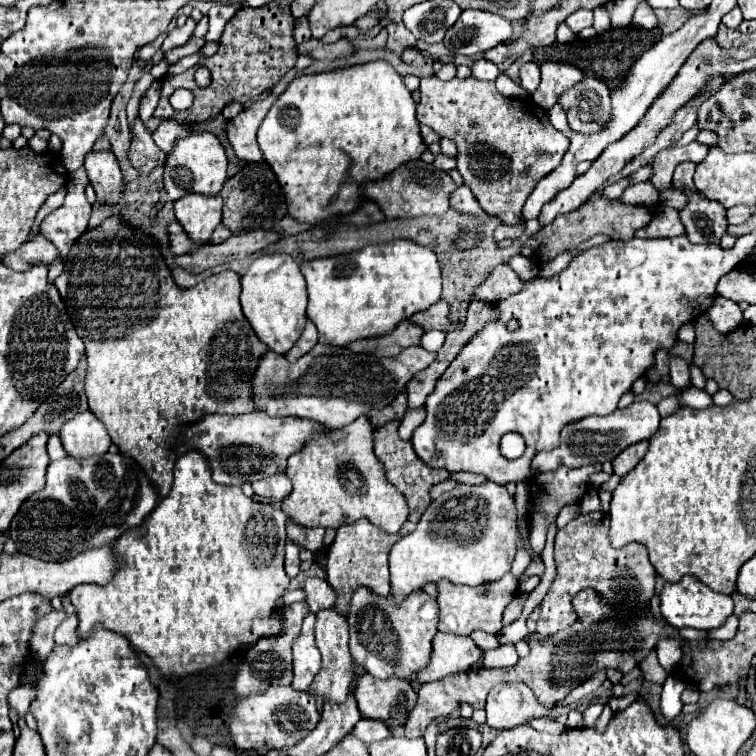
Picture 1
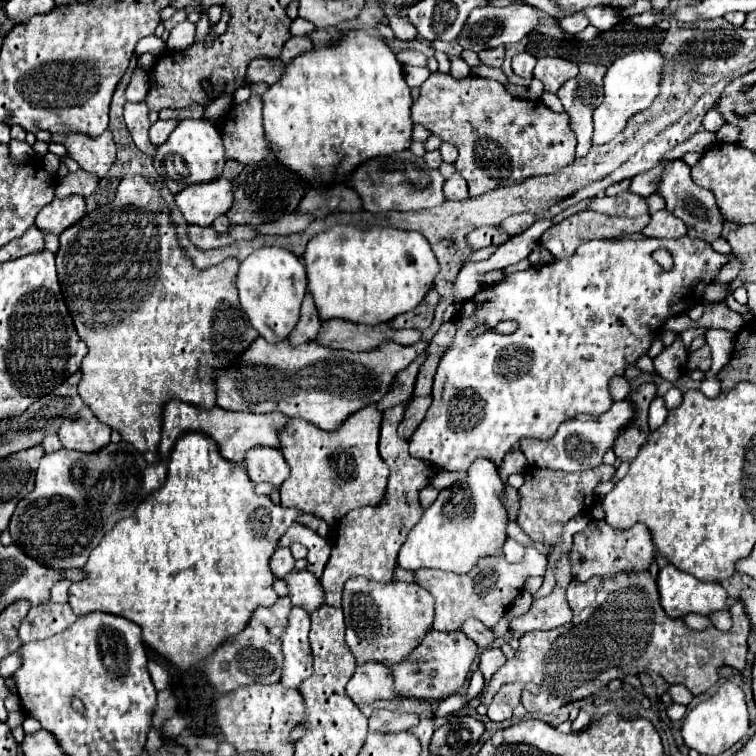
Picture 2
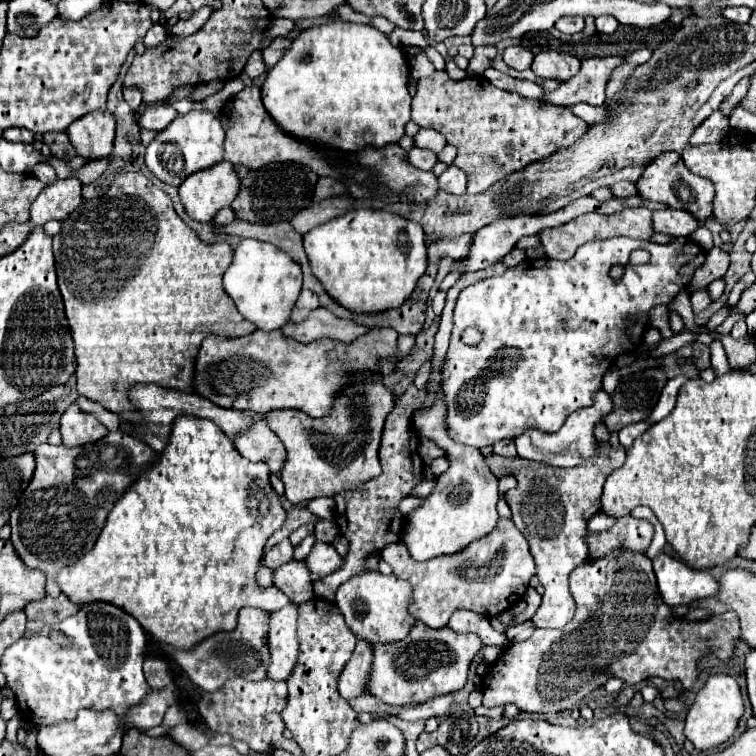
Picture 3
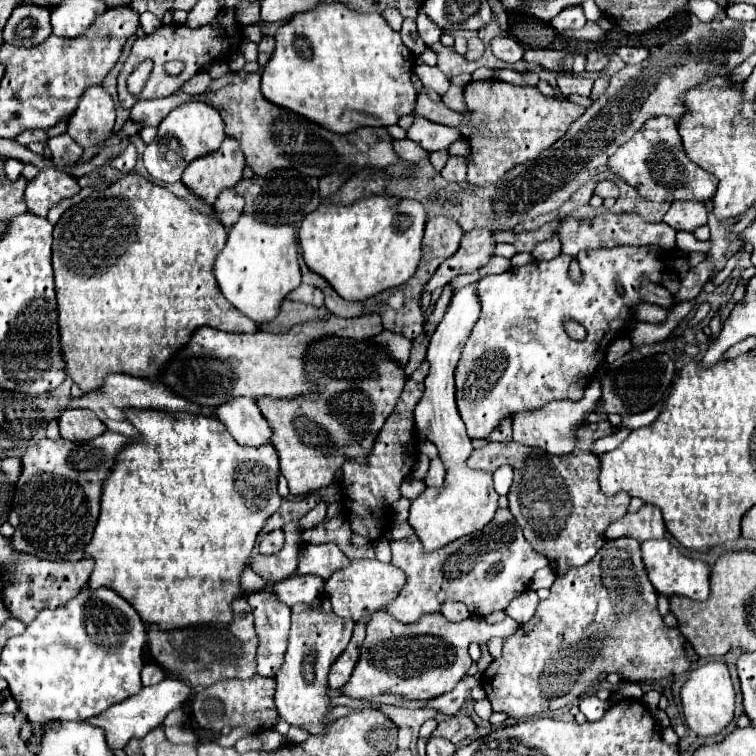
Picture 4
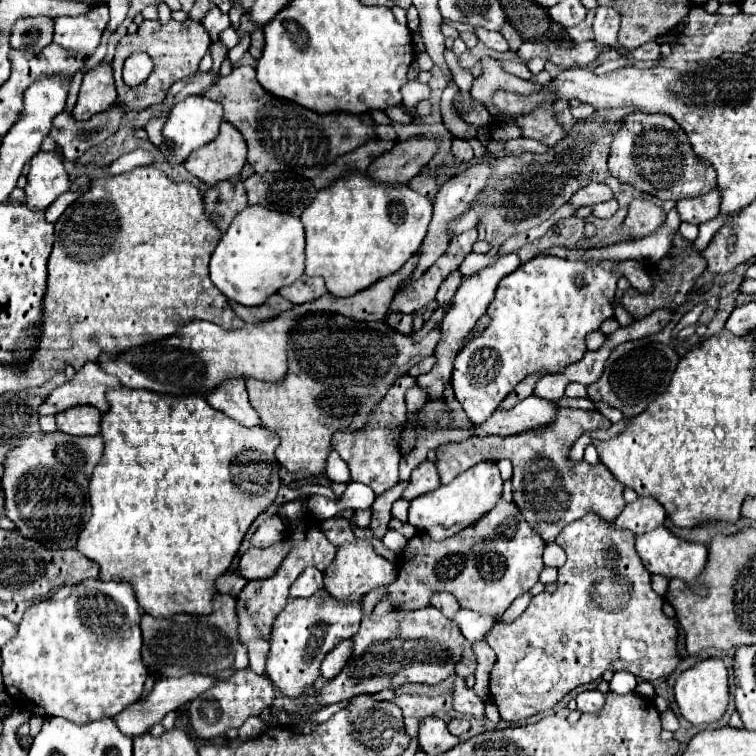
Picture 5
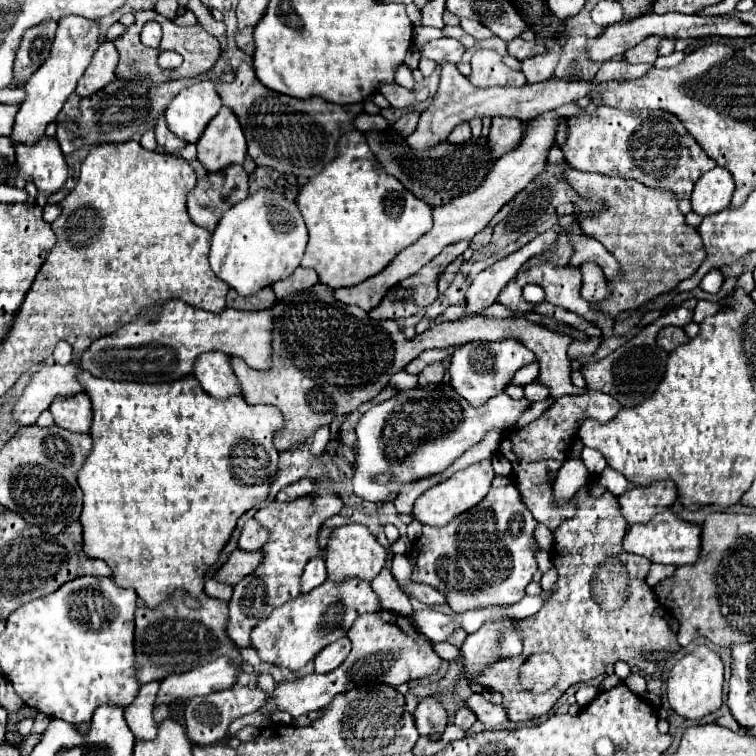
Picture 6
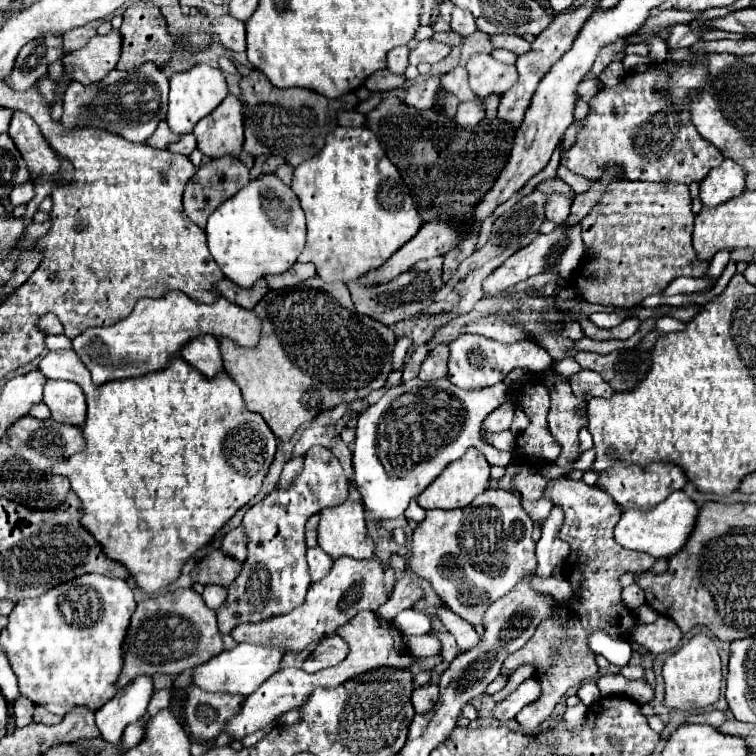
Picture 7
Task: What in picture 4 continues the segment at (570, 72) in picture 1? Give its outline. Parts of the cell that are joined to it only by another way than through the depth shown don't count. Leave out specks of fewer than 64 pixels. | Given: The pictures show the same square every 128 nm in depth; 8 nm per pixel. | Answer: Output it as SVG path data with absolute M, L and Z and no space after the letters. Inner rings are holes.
M526 50L524 60L540 64L542 68L554 72L582 72L586 64L584 54L568 54L558 50Z

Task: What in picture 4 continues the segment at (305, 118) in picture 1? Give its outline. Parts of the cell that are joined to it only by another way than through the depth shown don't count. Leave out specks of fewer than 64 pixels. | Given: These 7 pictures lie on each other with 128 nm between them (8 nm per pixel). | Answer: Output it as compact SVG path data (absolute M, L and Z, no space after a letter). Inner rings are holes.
M320 2L312 12L296 14L274 38L274 54L262 72L262 94L268 102L288 108L334 134L350 134L362 126L388 128L400 116L414 112L416 90L410 82L412 52L402 44L400 32L394 32L378 12L358 14L340 2Z

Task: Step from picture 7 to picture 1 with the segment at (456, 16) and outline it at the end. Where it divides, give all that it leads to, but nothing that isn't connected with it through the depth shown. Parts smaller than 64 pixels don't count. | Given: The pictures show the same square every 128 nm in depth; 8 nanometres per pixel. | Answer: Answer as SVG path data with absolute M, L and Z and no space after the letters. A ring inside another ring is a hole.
M534 62L524 64L522 70L520 70L520 80L522 80L522 82L520 82L522 88L524 88L526 92L534 94L536 88L538 88L538 84L540 84L540 68L538 68L538 64L534 64Z

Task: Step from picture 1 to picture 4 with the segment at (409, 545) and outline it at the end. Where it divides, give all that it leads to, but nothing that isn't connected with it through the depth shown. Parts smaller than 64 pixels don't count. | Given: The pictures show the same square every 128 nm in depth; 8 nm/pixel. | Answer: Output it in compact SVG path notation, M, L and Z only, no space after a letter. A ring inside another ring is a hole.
M464 286L454 292L450 308L436 328L430 346L428 346L428 362L430 372L424 380L424 396L416 404L414 422L416 430L430 440L440 452L440 460L446 468L446 478L440 488L426 488L416 500L412 500L410 508L410 526L414 528L416 536L422 542L424 552L434 552L462 536L468 536L476 530L482 530L486 524L492 522L494 512L498 508L498 494L492 486L492 474L468 468L466 461L472 452L471 439L466 433L464 422L460 420L456 398L454 398L454 370L460 358L460 352L466 344L468 332L480 314L480 304L474 294L474 286Z

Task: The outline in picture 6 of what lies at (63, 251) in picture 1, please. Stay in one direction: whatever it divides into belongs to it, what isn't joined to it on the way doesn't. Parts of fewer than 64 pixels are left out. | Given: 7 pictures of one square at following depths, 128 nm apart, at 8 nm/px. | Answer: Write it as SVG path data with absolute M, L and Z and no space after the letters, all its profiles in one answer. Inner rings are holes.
M42 136L34 146L20 144L20 148L16 148L16 160L20 164L20 178L30 178L36 184L36 204L43 209L48 198L58 192L68 178L66 160L56 138Z

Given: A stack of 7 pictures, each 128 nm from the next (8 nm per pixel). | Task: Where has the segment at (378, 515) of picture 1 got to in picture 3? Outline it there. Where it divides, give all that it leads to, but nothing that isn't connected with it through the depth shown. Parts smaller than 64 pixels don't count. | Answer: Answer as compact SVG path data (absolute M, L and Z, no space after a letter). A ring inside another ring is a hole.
M380 378L356 382L348 386L334 404L334 410L324 420L312 420L304 412L276 410L266 414L268 428L280 438L286 448L286 464L282 468L284 496L298 506L312 498L334 498L338 494L360 490L368 480L382 474L378 462L378 446L382 426L390 414L394 396L384 388Z

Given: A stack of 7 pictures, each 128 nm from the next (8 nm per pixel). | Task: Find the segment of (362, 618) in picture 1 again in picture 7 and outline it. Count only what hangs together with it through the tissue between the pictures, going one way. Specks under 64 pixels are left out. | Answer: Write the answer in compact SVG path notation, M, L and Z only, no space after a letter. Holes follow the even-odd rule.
M344 502L334 508L320 512L322 520L318 526L318 546L338 560L350 556L356 560L374 558L374 542L368 534L364 508L360 502Z

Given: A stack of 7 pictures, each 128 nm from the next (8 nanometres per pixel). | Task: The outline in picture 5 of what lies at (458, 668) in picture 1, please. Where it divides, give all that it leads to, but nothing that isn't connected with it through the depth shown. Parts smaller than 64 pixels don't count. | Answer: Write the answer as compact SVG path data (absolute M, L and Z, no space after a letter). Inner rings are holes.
M524 594L524 596L520 596L504 614L502 614L502 618L500 620L508 620L508 624L512 622L512 620L516 620L524 610L526 610L526 606L528 606L528 602L530 602L530 594ZM426 606L416 612L388 612L384 616L370 616L362 620L352 642L352 658L344 670L320 690L320 706L350 700L358 694L380 692L384 688L384 676L390 678L390 688L402 684L442 684L448 676L452 676L464 652L464 636L458 624L444 618L434 606Z

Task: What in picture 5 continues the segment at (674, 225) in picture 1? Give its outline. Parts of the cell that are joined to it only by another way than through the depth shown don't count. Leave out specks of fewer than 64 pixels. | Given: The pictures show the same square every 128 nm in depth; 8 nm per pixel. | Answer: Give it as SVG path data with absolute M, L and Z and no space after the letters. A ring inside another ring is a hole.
M714 188L712 192L700 196L700 198L688 198L688 200L678 200L676 204L678 216L682 222L690 224L702 224L720 214L720 192Z

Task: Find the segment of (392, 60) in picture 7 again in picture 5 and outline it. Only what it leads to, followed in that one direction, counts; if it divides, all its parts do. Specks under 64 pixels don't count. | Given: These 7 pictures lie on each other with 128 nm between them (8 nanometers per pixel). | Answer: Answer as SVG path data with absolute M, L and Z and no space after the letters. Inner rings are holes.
M412 80L412 82L404 84L404 88L402 88L402 98L404 98L404 106L406 106L408 110L412 110L412 116L416 118L414 108L416 108L416 104L418 104L420 100L430 100L430 88L428 88L428 84L420 84L418 80Z

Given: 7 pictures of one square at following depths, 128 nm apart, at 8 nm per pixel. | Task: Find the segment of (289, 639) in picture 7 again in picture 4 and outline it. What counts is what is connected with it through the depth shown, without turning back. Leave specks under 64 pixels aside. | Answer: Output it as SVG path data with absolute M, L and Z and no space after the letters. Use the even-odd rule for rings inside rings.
M318 596L312 604L296 604L292 606L292 628L290 628L290 640L288 640L288 652L282 670L276 674L276 706L282 720L286 720L290 726L304 728L312 736L322 736L328 732L328 726L334 720L326 720L326 714L332 710L330 696L328 696L328 672L330 666L336 662L336 658L346 650L350 638L352 638L354 624L352 620L344 620L336 616L330 608L328 596Z

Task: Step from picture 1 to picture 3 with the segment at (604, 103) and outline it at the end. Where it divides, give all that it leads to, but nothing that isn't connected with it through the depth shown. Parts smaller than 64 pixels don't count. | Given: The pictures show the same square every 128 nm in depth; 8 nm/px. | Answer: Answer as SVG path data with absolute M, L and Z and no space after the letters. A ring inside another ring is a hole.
M588 58L582 60L582 68L576 76L562 82L554 92L546 92L544 98L554 104L602 104L604 102L604 84L616 64L622 58Z

